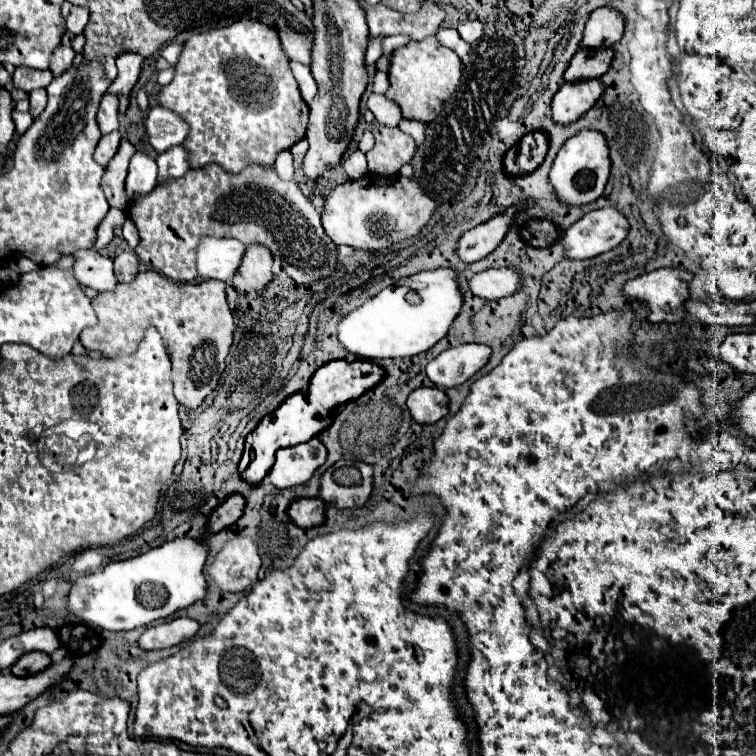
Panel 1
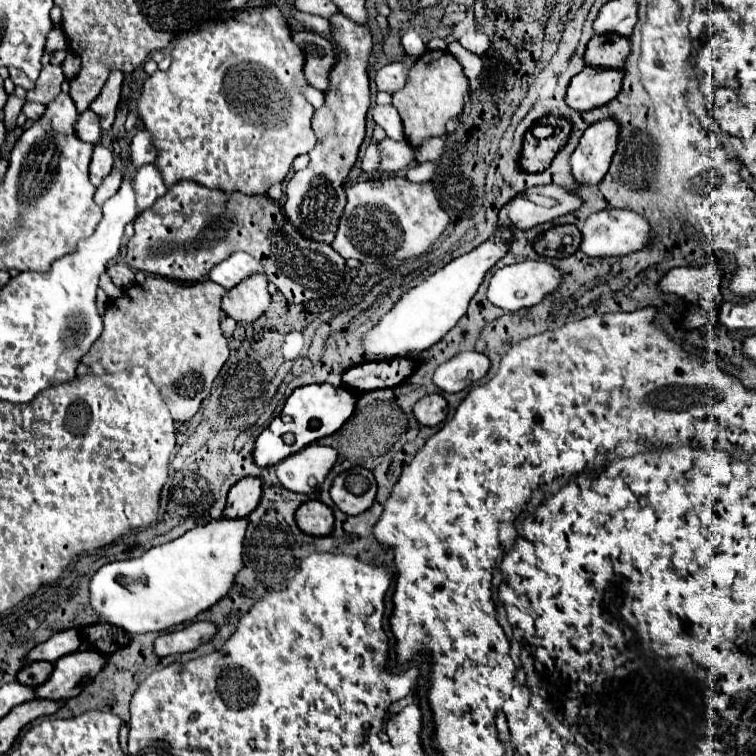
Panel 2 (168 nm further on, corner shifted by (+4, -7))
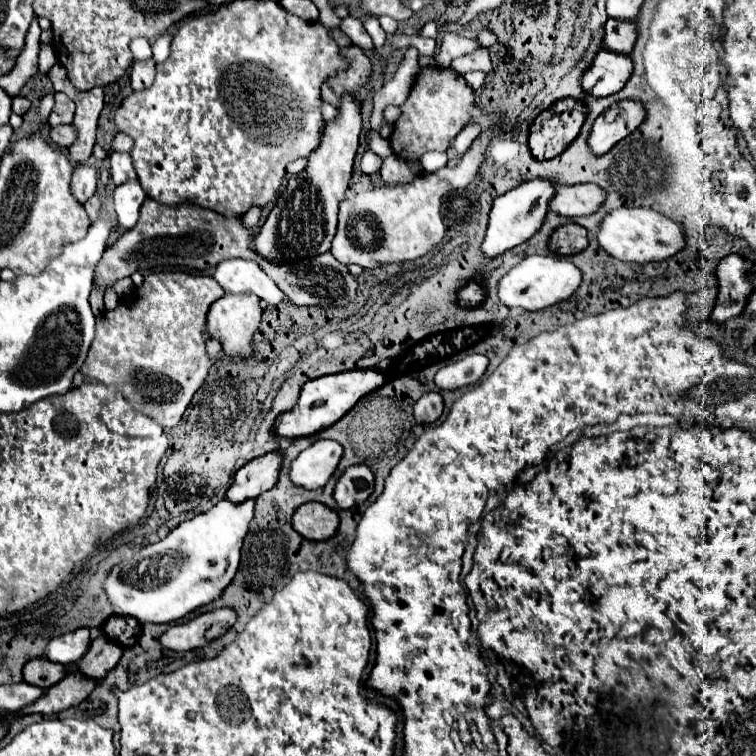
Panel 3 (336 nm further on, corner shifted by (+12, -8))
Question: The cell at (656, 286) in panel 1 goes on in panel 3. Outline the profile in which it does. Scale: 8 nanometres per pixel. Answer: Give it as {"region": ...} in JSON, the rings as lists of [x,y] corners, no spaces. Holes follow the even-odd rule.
{"region":[[[728,255],[718,261],[714,273],[718,279],[718,299],[712,309],[710,321],[722,323],[742,313],[746,299],[754,289],[754,283],[744,279],[748,269],[752,269],[752,265],[746,263],[740,255]]]}

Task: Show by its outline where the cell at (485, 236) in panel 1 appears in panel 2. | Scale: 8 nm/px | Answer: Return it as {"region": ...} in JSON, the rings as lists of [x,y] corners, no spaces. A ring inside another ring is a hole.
{"region":[[[546,184],[546,186],[532,186],[524,192],[520,192],[512,202],[508,202],[502,210],[500,210],[500,220],[498,220],[498,226],[500,222],[516,222],[516,226],[520,226],[520,230],[528,230],[536,224],[544,224],[544,222],[550,222],[550,220],[556,220],[564,214],[570,214],[574,210],[578,210],[582,206],[582,198],[564,188],[564,186],[558,186],[558,184]]]}

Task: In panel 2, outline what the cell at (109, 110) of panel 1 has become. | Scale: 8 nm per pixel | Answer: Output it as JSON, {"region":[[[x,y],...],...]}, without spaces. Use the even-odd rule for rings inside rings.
{"region":[[[86,110],[84,114],[80,114],[80,118],[74,124],[74,134],[82,140],[82,142],[90,142],[96,144],[96,140],[100,138],[100,118],[96,118],[96,114],[92,114],[92,110]]]}

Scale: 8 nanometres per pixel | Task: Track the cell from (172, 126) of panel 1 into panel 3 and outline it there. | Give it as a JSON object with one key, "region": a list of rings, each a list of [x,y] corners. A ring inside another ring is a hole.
{"region":[[[112,153],[110,155],[110,175],[116,185],[126,183],[128,179],[136,179],[132,155],[130,153]]]}

